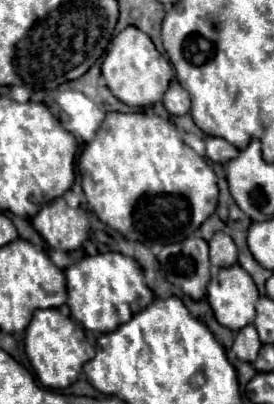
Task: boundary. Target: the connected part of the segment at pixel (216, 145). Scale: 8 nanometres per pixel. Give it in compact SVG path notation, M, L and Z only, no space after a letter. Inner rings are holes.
M214 136L206 138L206 158L210 158L212 162L226 164L230 162L230 158L236 158L238 152L240 150L230 142L226 142L224 138L214 138Z

